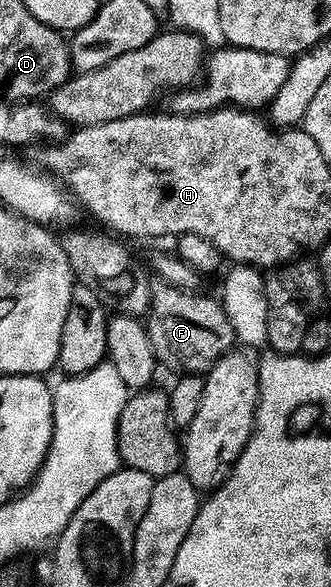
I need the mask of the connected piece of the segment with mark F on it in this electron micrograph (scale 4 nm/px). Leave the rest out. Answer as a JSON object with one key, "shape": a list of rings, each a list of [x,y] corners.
{"shape":[[[165,283],[155,284],[150,290],[150,312],[144,317],[148,339],[152,339],[155,362],[171,369],[174,375],[204,375],[236,345],[234,328],[221,300],[213,301],[198,292]]]}

